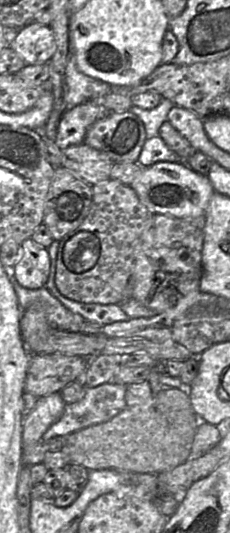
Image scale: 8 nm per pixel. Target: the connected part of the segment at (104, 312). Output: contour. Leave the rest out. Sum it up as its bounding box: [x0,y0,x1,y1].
[44,275,130,326]

